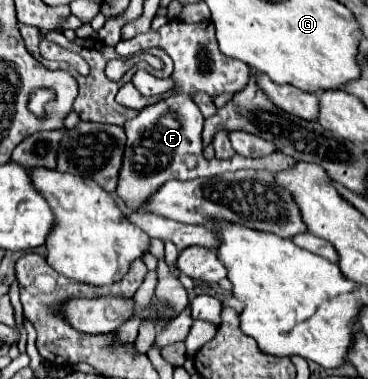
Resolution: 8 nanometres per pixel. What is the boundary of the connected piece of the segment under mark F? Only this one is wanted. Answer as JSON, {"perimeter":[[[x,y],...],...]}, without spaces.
{"perimeter":[[[168,21],[158,31],[148,31],[142,35],[136,35],[134,39],[120,41],[116,45],[116,53],[125,57],[141,51],[141,47],[160,47],[164,49],[170,59],[174,61],[172,71],[172,95],[166,99],[160,99],[152,105],[146,105],[138,111],[134,119],[130,119],[124,125],[126,131],[126,151],[124,151],[124,163],[120,171],[118,181],[118,197],[128,203],[130,211],[140,211],[140,203],[160,187],[160,183],[168,179],[196,179],[196,177],[216,177],[228,171],[242,171],[242,169],[266,169],[266,171],[282,171],[284,167],[290,167],[294,159],[286,157],[280,151],[274,151],[266,157],[250,159],[242,155],[234,155],[228,161],[210,159],[206,161],[202,157],[202,123],[204,117],[198,111],[198,105],[194,103],[196,93],[208,93],[210,97],[218,97],[222,93],[236,93],[242,91],[244,85],[250,79],[250,67],[246,63],[240,63],[236,59],[228,59],[226,55],[220,55],[220,49],[216,47],[214,27],[210,21],[188,25],[184,21]]]}

